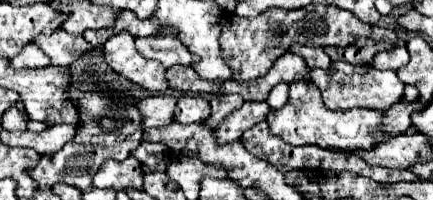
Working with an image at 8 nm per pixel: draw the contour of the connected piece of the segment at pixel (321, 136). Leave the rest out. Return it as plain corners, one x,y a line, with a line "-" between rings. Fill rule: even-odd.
292,82
286,106
280,110
270,110
266,116
268,128
274,136
284,138
290,146
320,146
336,152
354,152
354,150
370,150
374,148
374,130
378,128
382,112
378,110
328,110
322,102
320,90
314,82

